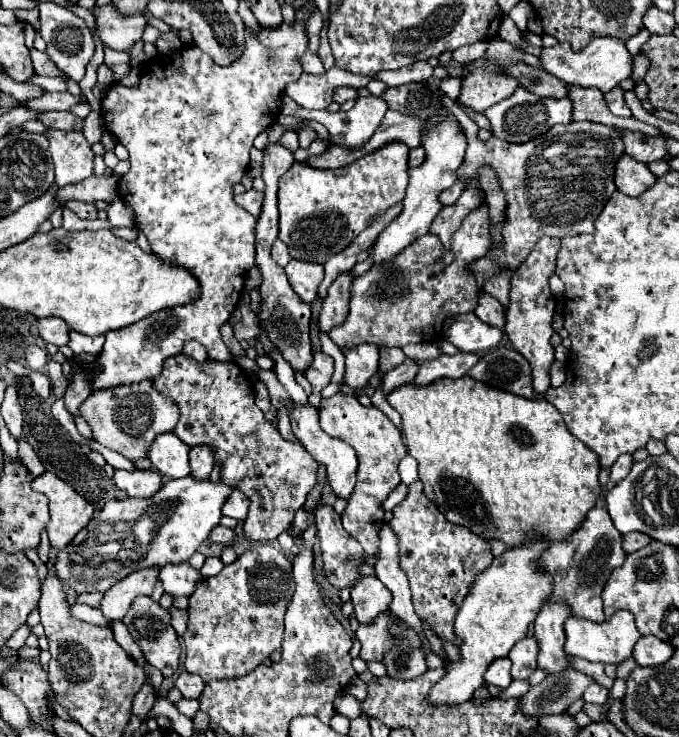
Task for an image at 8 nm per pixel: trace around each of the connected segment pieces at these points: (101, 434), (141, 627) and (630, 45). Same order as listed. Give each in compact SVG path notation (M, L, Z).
M152 382L140 386L116 386L116 390L96 390L80 404L80 414L92 428L92 440L120 452L128 460L146 458L154 438L162 432L172 432L180 414L174 402L152 388Z
M136 598L132 602L128 614L124 616L124 624L128 626L134 642L142 648L146 662L150 666L158 668L164 678L172 676L178 670L178 664L180 664L180 644L178 644L176 630L170 626L170 614L168 614L168 610L164 610L152 598Z
M642 30L638 36L632 36L632 38L626 42L626 48L628 48L630 56L636 56L636 54L640 52L642 44L644 44L648 38L650 38L650 32L648 32L648 30Z

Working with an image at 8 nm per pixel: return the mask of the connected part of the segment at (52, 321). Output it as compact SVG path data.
M42 318L40 320L40 336L44 342L52 342L56 346L68 344L70 328L62 318Z

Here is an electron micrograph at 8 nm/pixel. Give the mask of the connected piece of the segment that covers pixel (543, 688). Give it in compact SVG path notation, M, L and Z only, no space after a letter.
M564 670L558 674L550 674L540 684L530 688L518 702L518 708L524 716L544 716L544 714L560 714L572 702L580 698L580 694L594 680L578 670Z

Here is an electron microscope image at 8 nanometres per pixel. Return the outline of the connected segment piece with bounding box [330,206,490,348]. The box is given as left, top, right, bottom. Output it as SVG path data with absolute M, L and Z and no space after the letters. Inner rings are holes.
M488 206L472 212L460 230L452 234L454 262L442 266L440 258L444 246L438 236L426 234L404 248L390 262L376 266L352 282L350 292L350 314L344 324L336 326L330 332L332 342L342 348L352 348L362 342L374 342L382 346L398 346L416 342L436 342L442 338L442 326L448 316L474 312L478 304L478 286L476 278L466 270L466 266L482 258L490 250L490 218Z

